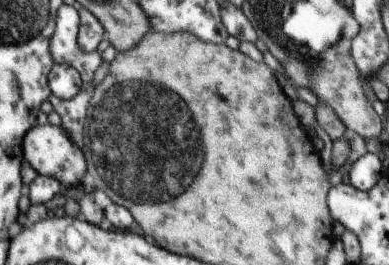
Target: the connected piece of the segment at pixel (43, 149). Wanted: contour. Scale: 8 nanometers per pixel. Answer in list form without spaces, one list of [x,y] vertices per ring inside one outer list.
[[[51,124],[36,125],[23,138],[21,150],[24,151],[24,157],[27,159],[26,163],[30,164],[30,167],[38,175],[54,178],[64,187],[80,185],[87,172],[87,161],[84,159],[83,151],[71,141],[62,126],[53,126]]]

